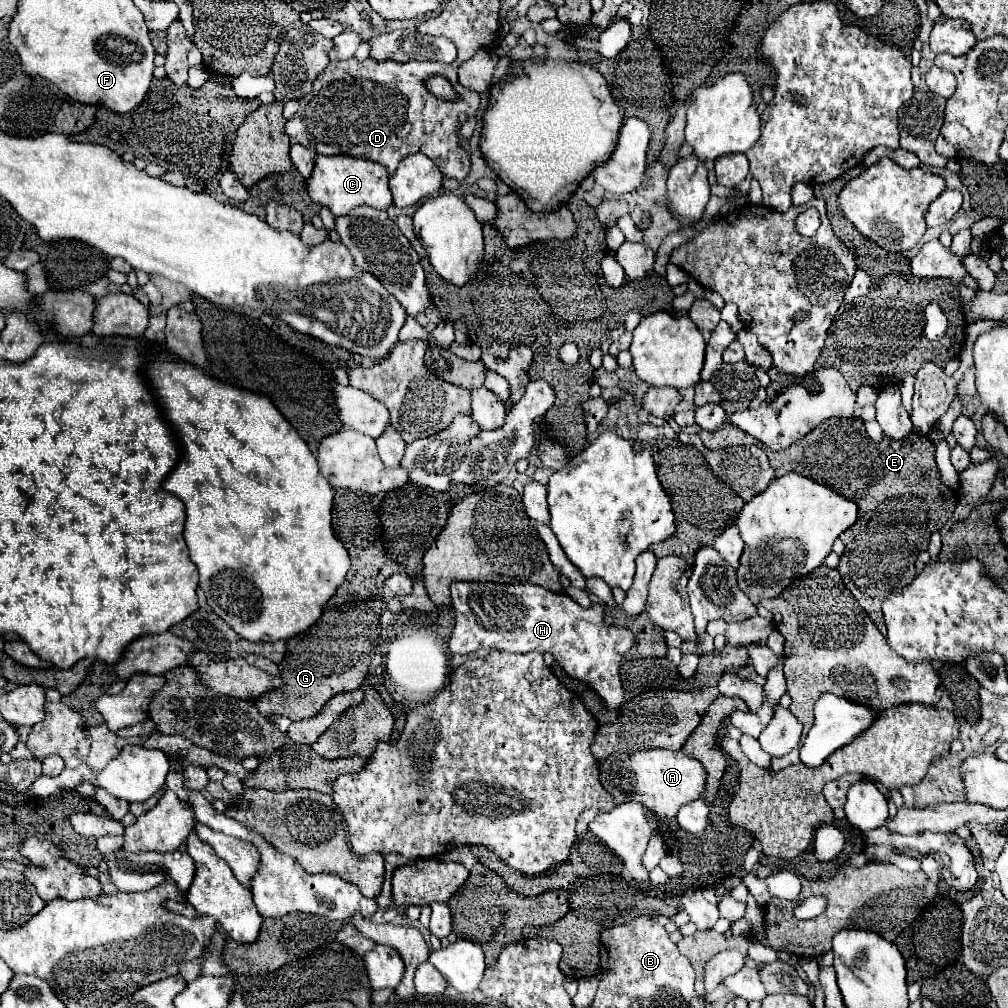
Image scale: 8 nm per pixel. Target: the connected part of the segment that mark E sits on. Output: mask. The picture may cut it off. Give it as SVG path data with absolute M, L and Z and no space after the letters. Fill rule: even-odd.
M858 419L824 421L824 425L816 427L816 433L804 435L796 441L796 445L790 445L784 451L766 449L776 477L794 471L814 481L820 481L826 475L830 479L846 479L838 483L834 481L832 489L856 501L860 507L860 517L840 535L846 543L846 551L840 557L838 571L844 585L852 591L860 607L870 615L880 631L884 631L880 603L888 597L888 593L902 589L902 579L888 579L886 563L898 563L898 567L912 569L906 579L910 583L916 575L914 563L918 553L926 549L930 535L946 525L958 503L958 495L942 483L938 469L924 469L922 473L922 449L926 449L926 437L916 433L910 433L898 441L888 437L882 437L882 441L872 441L864 433L864 427L858 425ZM894 553L898 553L896 561L890 559Z

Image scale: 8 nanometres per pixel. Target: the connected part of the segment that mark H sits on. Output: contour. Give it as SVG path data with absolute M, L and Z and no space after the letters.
M452 583L452 605L456 611L456 627L450 637L450 651L464 655L478 649L498 649L508 653L528 653L528 651L540 651L540 653L552 653L552 657L564 667L564 671L588 683L594 693L602 699L604 707L608 711L616 709L624 701L624 689L620 681L620 661L630 651L630 647L636 643L636 635L630 629L616 627L604 623L604 607L600 603L594 603L590 607L578 605L570 595L566 593L554 593L540 585L504 585L504 583Z

